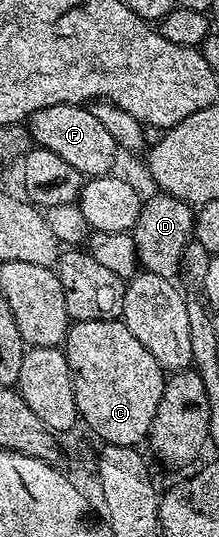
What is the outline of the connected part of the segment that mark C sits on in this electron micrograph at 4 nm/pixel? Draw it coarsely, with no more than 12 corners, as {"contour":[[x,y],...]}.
{"contour":[[121,320],[74,322],[64,349],[95,439],[137,447],[167,375]]}

